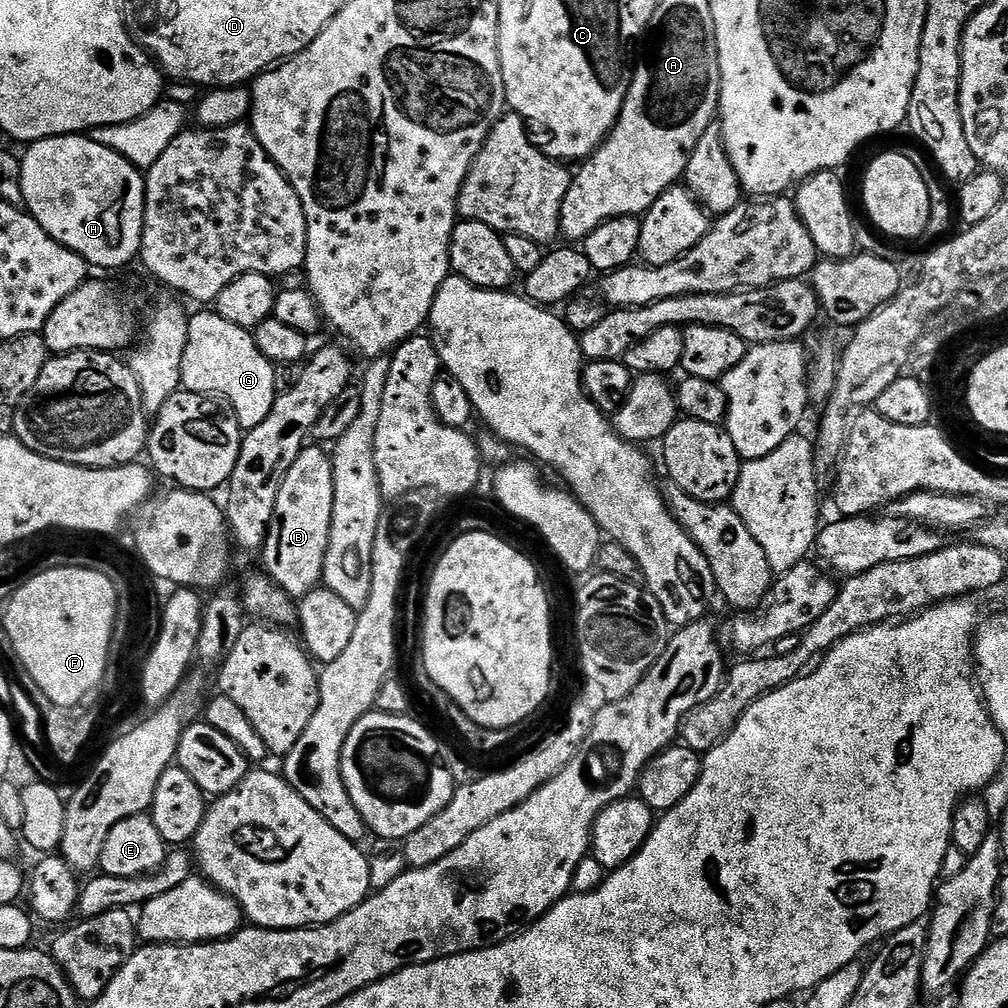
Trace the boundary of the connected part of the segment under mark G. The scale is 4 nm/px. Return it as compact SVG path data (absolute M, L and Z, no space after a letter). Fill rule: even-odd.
M200 310L188 321L180 383L187 391L223 398L244 430L266 422L266 414L270 414L278 395L276 365L258 350L255 335L247 328L234 326L234 322L226 322L212 310Z

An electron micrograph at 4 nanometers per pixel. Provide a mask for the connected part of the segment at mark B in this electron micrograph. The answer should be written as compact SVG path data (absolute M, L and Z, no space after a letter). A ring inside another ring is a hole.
M306 446L294 458L294 466L286 470L262 553L263 571L293 598L306 595L324 579L324 559L334 510L334 470L331 455L320 448L323 447Z

